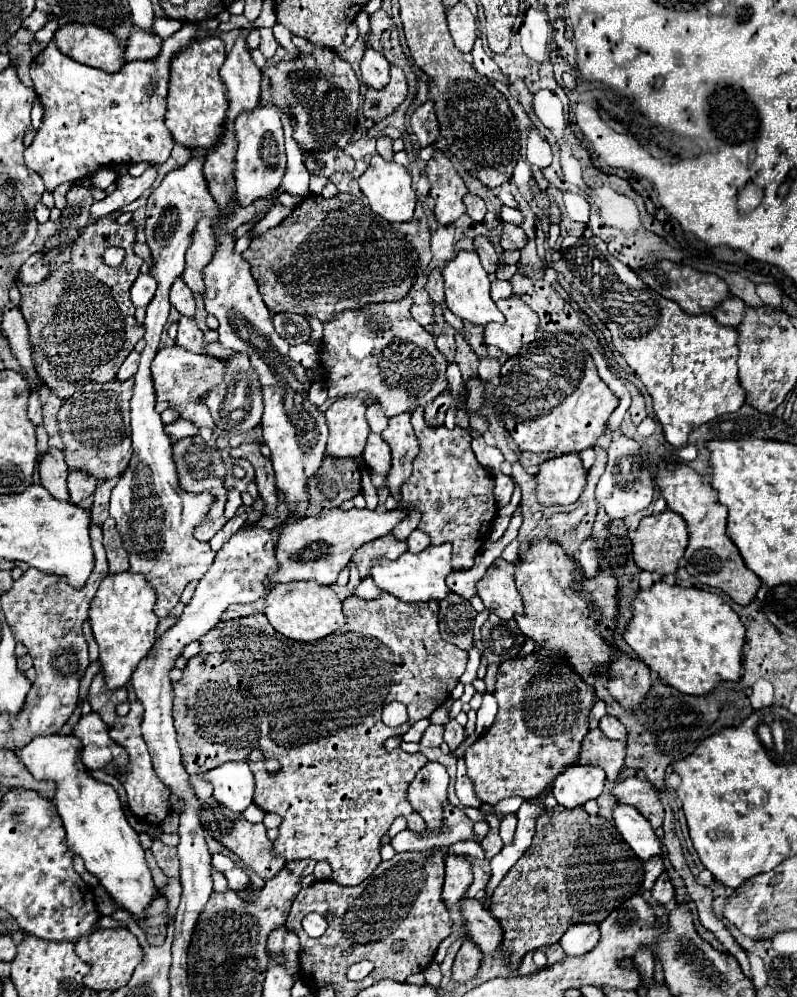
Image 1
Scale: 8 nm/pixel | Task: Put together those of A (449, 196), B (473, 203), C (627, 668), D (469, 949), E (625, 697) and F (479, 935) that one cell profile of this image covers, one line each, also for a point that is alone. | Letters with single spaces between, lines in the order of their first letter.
A
B
C E
D
F

